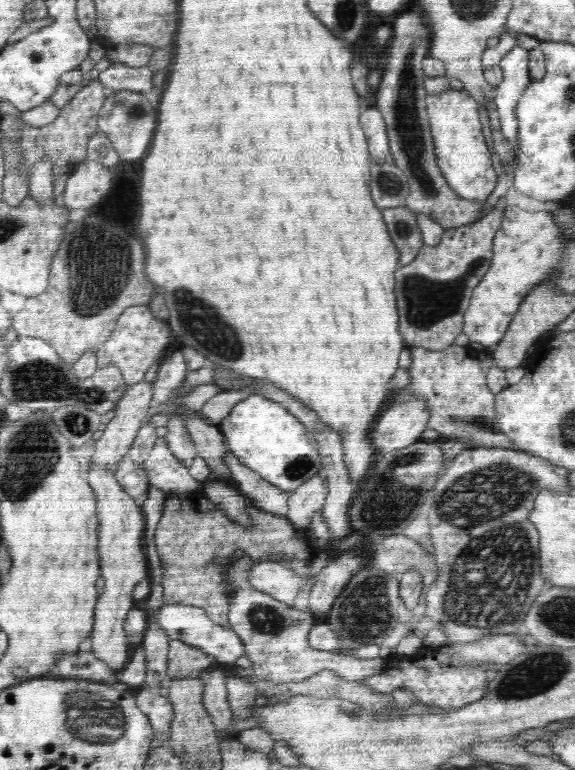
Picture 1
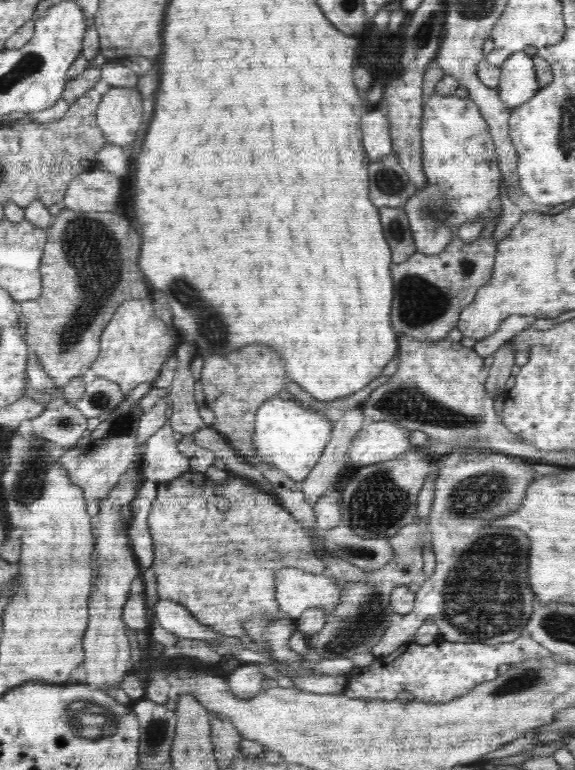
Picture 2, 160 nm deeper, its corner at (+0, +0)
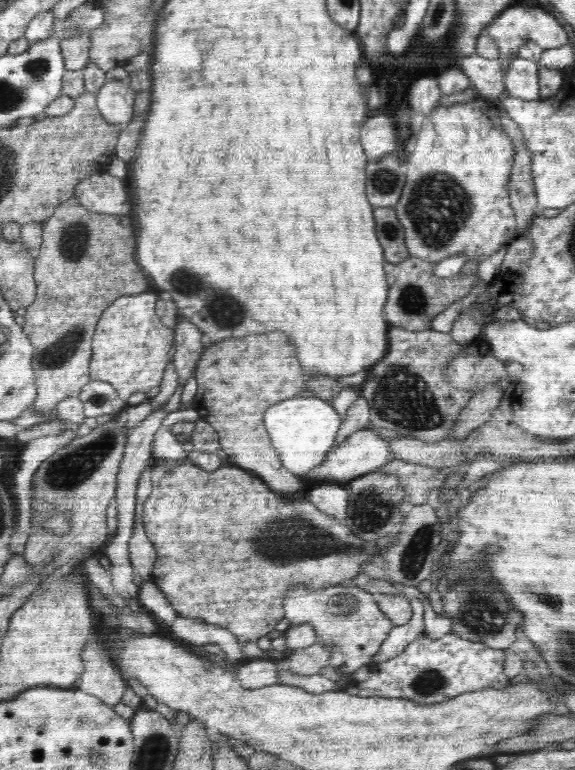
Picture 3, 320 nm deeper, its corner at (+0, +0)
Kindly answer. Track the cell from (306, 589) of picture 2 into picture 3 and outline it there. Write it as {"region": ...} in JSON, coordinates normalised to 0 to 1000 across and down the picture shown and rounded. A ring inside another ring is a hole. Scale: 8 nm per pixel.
{"region":[[[610,757],[581,758],[560,766],[536,766],[534,761],[515,758],[508,766],[501,764],[492,791],[506,812],[541,812],[548,834],[584,839],[567,865],[612,879],[630,865],[642,865],[685,812],[659,791],[654,778],[656,774]]]}

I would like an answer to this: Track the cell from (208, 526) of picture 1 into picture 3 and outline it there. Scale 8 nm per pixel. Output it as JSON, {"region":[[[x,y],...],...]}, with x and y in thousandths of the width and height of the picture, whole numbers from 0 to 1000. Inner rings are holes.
{"region":[[[299,597],[273,599],[263,605],[263,625],[266,629],[264,642],[250,653],[249,682],[254,686],[257,700],[268,706],[271,726],[266,742],[264,755],[292,777],[292,782],[313,795],[313,800],[327,803],[348,803],[362,810],[376,810],[386,816],[397,816],[414,830],[417,836],[445,834],[447,830],[463,826],[471,818],[480,818],[480,810],[496,801],[492,791],[494,774],[501,764],[527,758],[536,766],[560,766],[581,758],[607,757],[621,748],[626,742],[626,734],[635,730],[649,730],[659,717],[659,710],[650,703],[630,703],[603,683],[598,683],[591,674],[567,669],[558,665],[539,651],[536,640],[515,643],[490,643],[475,638],[456,622],[431,617],[426,609],[410,604],[390,601],[383,608],[370,612],[360,612],[327,597],[303,600]]]}

